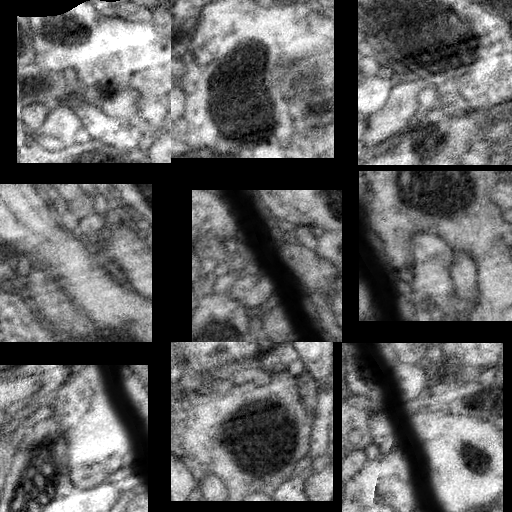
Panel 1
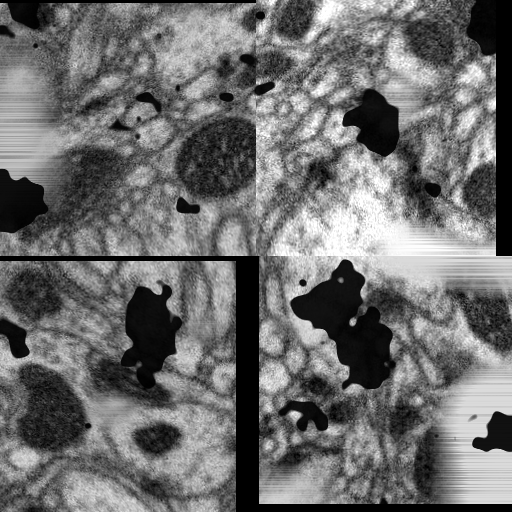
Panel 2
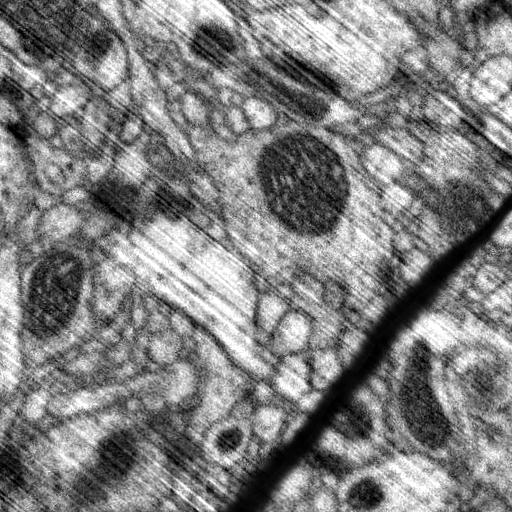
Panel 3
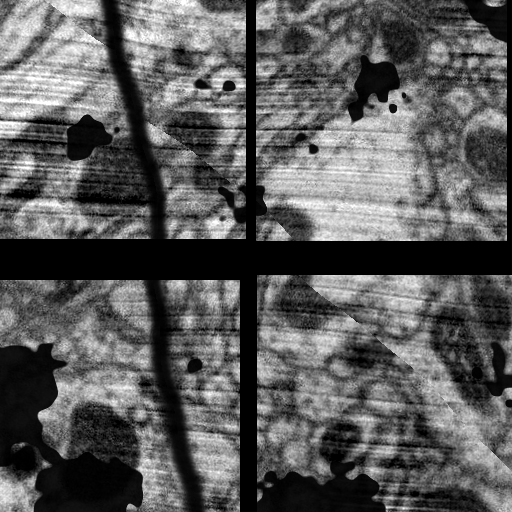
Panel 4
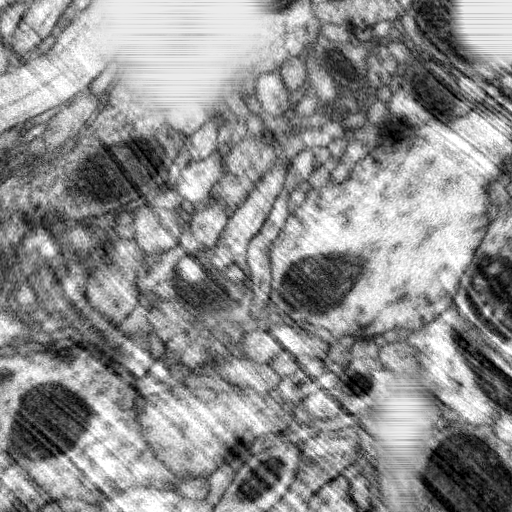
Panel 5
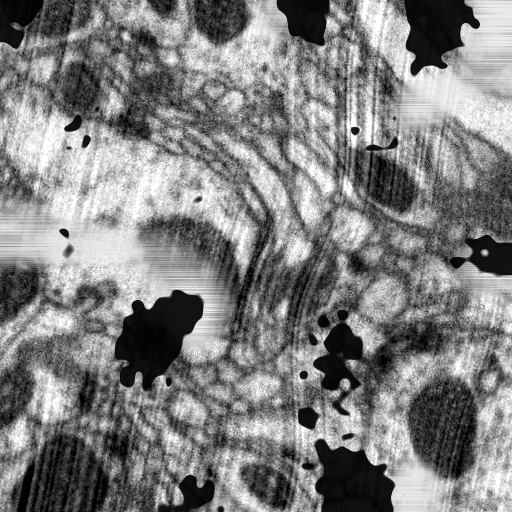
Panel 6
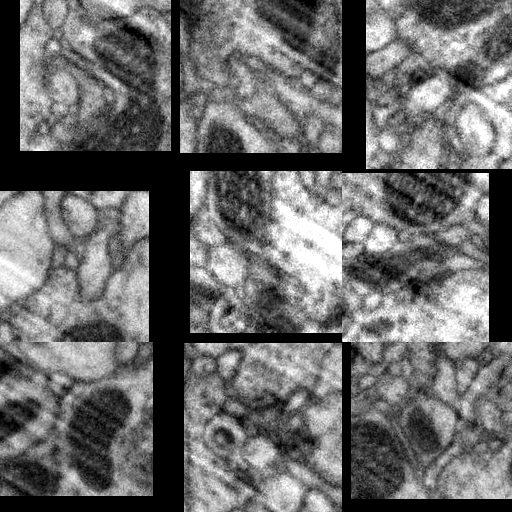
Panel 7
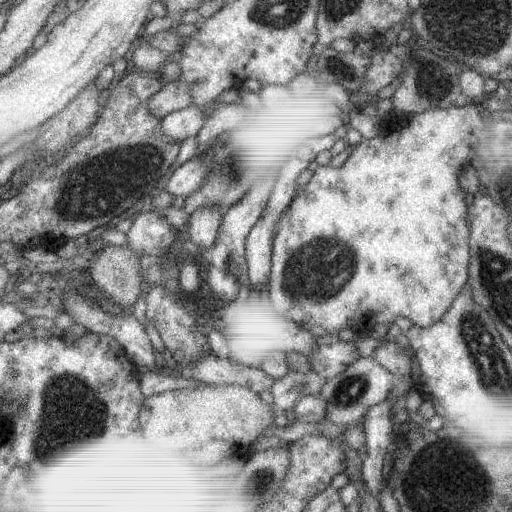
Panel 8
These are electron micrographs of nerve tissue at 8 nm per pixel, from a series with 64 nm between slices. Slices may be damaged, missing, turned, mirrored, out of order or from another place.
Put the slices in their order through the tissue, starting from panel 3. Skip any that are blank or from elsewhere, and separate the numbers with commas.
3, 7, 2, 1, 4, 8, 5, 6

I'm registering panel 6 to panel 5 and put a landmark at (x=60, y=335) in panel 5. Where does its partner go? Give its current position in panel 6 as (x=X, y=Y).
(x=438, y=316)

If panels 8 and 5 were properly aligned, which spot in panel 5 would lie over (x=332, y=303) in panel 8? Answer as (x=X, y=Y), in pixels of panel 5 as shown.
(x=332, y=310)

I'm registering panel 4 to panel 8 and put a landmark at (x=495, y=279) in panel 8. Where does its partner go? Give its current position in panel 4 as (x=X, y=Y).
(x=478, y=288)

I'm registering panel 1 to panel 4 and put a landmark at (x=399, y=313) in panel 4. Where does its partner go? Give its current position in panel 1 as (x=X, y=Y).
(x=89, y=467)

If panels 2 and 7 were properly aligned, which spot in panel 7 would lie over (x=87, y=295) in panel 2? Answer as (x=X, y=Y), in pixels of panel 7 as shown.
(x=72, y=50)

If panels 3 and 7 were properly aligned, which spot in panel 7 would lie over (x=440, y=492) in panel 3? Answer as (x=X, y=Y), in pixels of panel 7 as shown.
(x=119, y=352)

